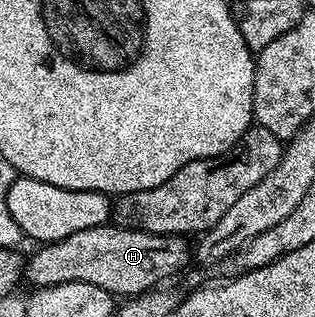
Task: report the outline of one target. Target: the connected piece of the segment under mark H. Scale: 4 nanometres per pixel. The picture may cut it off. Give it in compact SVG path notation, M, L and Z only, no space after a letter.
M103 225L100 227L93 227L92 229L80 229L80 233L72 233L68 237L64 237L56 243L48 243L37 248L38 252L35 253L31 259L27 258L24 263L24 279L25 282L30 282L31 288L37 289L39 287L51 287L52 285L60 285L61 283L87 283L88 285L100 285L106 291L110 292L115 297L133 297L142 295L145 291L155 290L165 279L170 279L186 262L192 259L191 244L188 245L187 240L180 235L157 235L156 233L148 233L147 231L134 231L131 227L116 227L113 225Z

